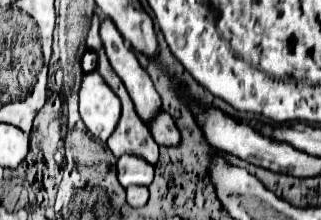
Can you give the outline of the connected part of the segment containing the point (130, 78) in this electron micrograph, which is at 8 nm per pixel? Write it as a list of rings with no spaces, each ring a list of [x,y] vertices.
[[[111,20],[101,22],[101,40],[107,52],[107,58],[111,62],[111,68],[115,74],[123,80],[133,104],[137,116],[149,124],[161,110],[161,98],[149,78],[149,74],[139,66],[135,52],[131,46],[125,44],[123,36],[119,36],[119,30],[111,24]]]

